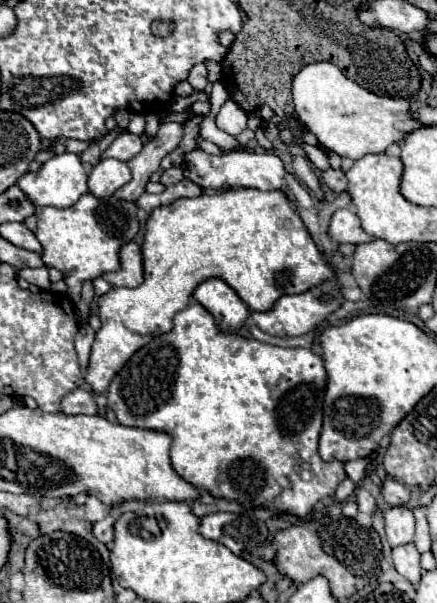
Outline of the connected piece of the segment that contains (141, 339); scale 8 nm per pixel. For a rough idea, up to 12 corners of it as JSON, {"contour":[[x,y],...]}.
{"contour":[[282,191],[178,199],[146,221],[144,283],[98,299],[84,381],[106,393],[224,279],[270,311],[332,275]]}

